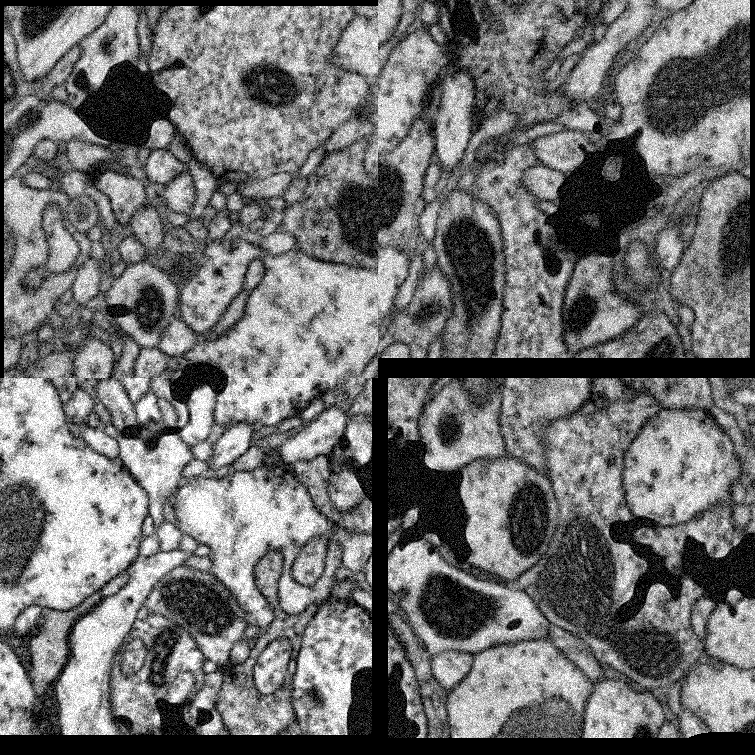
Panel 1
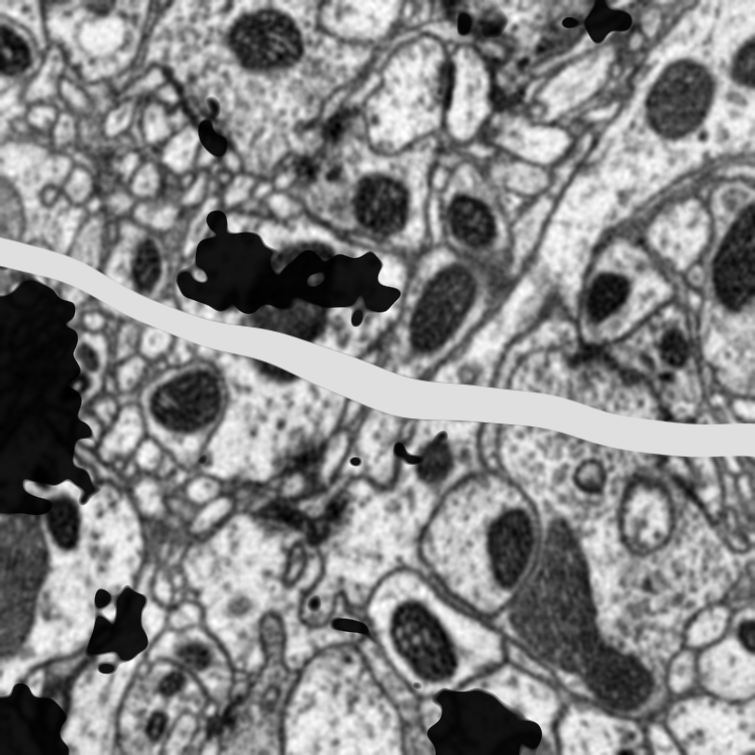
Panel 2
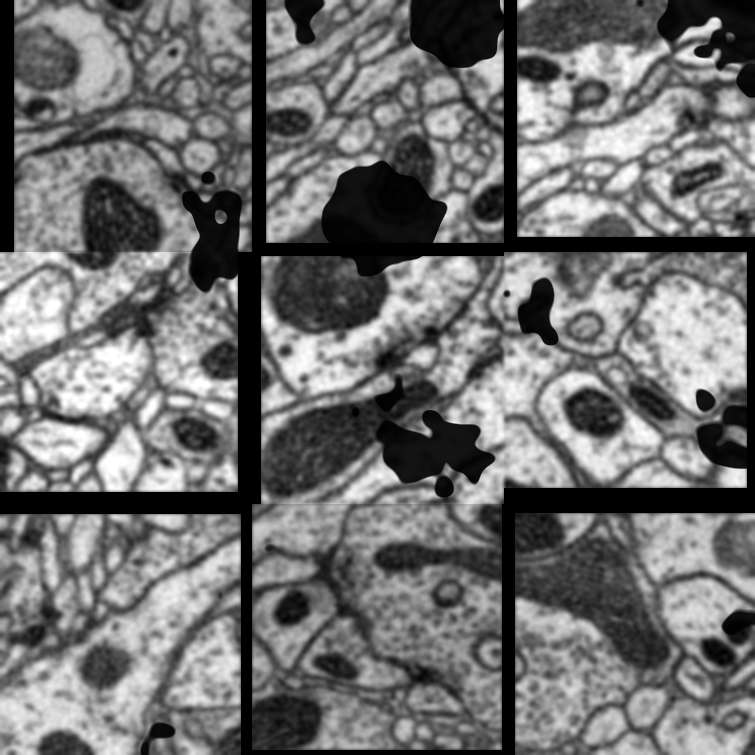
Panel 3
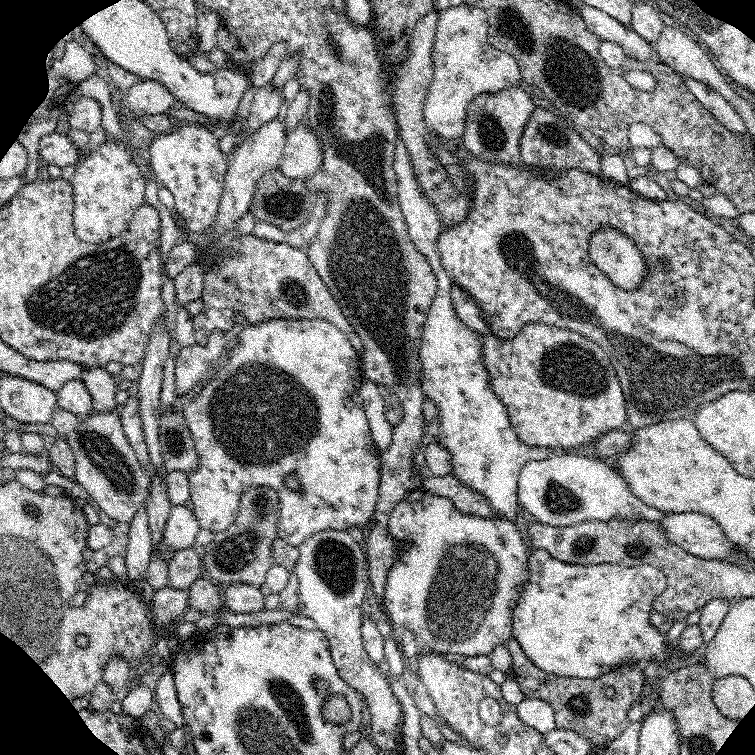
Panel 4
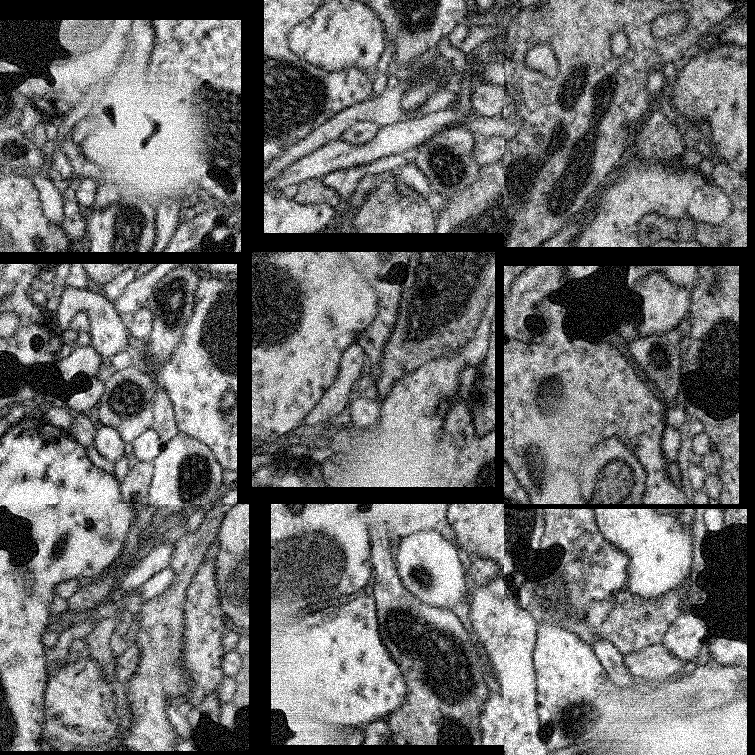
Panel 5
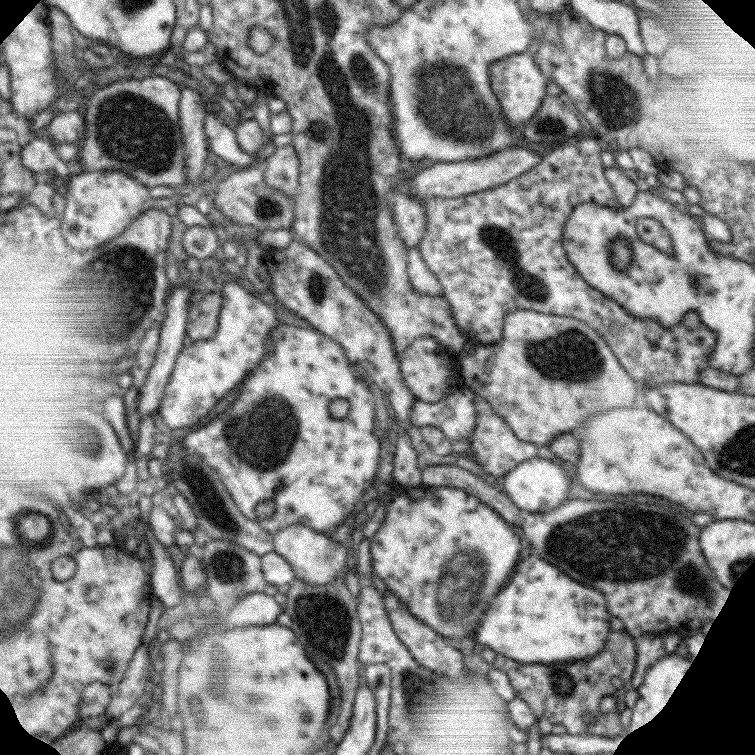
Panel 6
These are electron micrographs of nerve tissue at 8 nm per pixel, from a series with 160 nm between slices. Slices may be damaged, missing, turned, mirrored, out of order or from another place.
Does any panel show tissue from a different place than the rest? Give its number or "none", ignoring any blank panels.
none

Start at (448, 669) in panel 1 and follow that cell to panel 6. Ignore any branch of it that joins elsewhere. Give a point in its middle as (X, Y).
(745, 560)

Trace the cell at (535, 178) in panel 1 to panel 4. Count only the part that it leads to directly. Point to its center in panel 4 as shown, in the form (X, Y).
(302, 156)

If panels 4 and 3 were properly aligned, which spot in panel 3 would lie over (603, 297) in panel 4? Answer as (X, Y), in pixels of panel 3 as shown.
(478, 589)

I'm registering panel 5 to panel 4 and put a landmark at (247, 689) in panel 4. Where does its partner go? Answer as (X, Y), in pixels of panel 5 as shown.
(42, 497)

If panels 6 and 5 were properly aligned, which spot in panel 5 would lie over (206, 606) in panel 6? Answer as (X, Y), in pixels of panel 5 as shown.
(78, 417)

